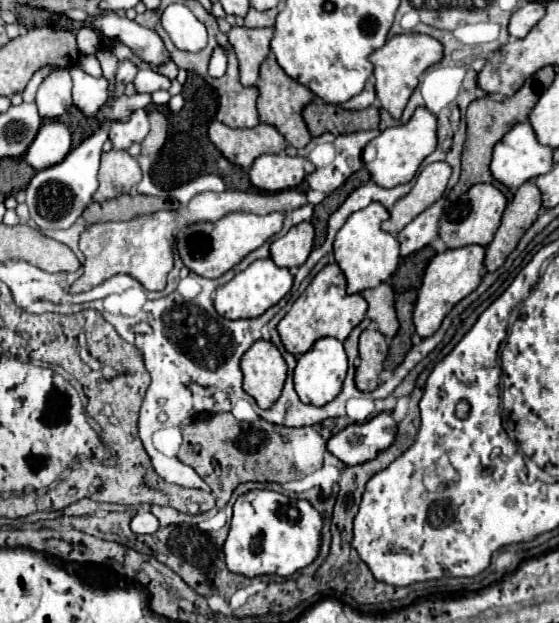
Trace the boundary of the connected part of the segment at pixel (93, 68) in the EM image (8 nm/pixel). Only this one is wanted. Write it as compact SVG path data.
M82 55L78 63L82 65L82 69L88 75L94 75L94 77L100 77L102 75L102 67L100 67L100 61L96 59L96 55Z

